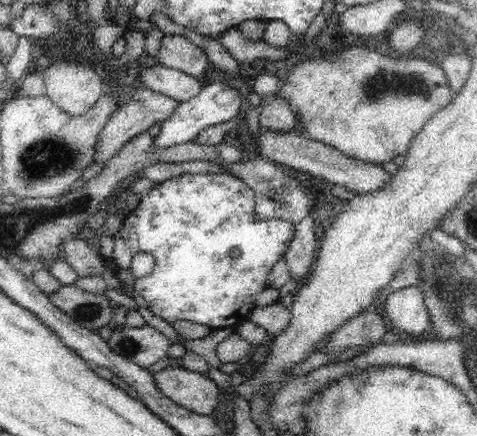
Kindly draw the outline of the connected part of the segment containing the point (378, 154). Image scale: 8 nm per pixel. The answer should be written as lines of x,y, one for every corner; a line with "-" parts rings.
360,44
338,54
319,57
316,62
298,64
289,74
287,83
280,85
278,95
290,101
290,107
302,121
308,138
331,146
348,158
376,165
390,162
393,156
405,157
410,143
424,124
455,97
444,69
436,63
430,64
419,57
385,58

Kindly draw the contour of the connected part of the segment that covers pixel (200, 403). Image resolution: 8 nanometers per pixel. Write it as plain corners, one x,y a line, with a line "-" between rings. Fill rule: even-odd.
175,365
164,366
151,375
160,395
168,398
176,407
210,416
219,404
220,390
209,375

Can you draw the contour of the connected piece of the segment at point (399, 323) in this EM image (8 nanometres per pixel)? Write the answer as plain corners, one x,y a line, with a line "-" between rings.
416,286
402,288
385,298
387,316
395,331
415,336
431,327
428,309
424,305
424,293

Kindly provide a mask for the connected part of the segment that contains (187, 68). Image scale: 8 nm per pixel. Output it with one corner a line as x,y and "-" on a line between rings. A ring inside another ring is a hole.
180,35
161,36
157,65
197,78
208,68
205,54

